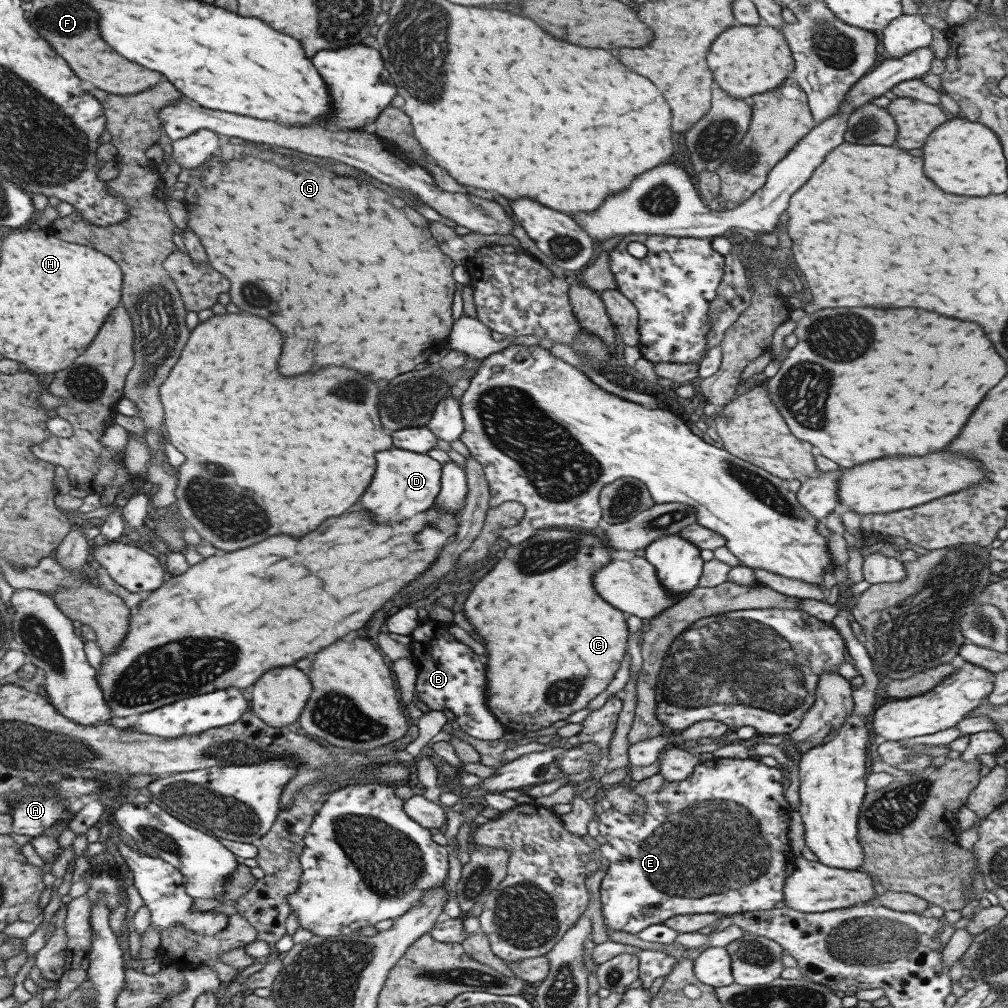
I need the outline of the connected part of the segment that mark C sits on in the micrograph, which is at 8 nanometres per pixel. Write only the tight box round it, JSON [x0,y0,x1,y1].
[462,529,628,732]

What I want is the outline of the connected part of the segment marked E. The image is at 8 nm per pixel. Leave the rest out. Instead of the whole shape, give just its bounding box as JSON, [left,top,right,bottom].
[595,757,794,935]

